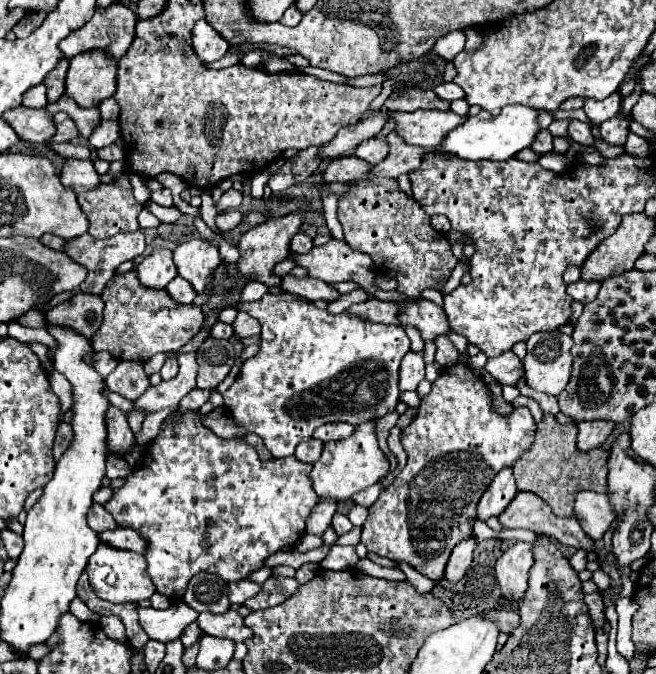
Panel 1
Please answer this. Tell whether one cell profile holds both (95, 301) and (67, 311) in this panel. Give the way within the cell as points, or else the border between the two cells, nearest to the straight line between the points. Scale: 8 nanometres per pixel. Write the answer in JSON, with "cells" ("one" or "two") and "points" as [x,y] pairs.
{"cells":"one","points":[[87,305]]}

